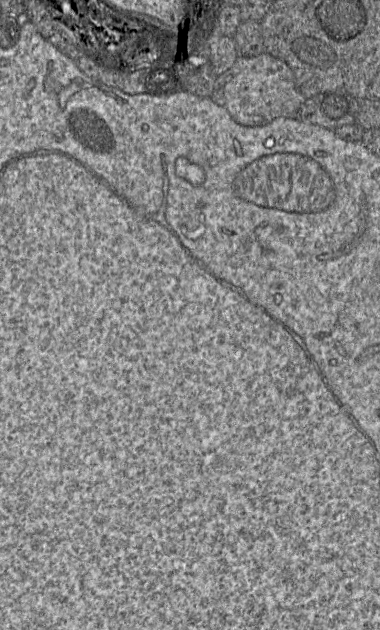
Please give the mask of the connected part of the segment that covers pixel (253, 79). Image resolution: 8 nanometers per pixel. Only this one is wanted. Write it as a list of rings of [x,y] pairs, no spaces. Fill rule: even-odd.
[[[268,52],[257,56],[239,55],[232,67],[216,78],[210,98],[224,107],[234,121],[245,126],[263,126],[279,117],[297,118],[299,109],[305,101],[305,97],[296,86],[294,74],[288,64]]]

